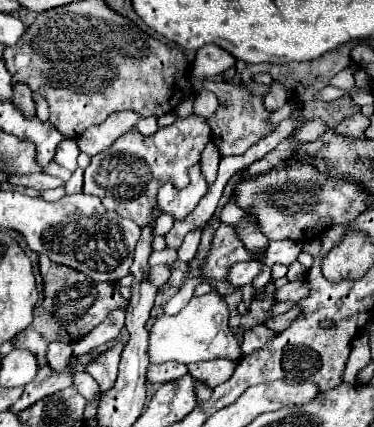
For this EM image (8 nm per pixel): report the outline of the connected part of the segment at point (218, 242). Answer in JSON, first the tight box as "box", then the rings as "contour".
{"box":[203,223,257,281],"contour":[[[221,223],[215,233],[209,257],[203,263],[203,275],[225,281],[231,265],[239,261],[249,261],[251,255],[257,253],[245,249],[243,241],[239,241],[239,235],[235,233],[235,229],[231,229],[229,223]]]}

